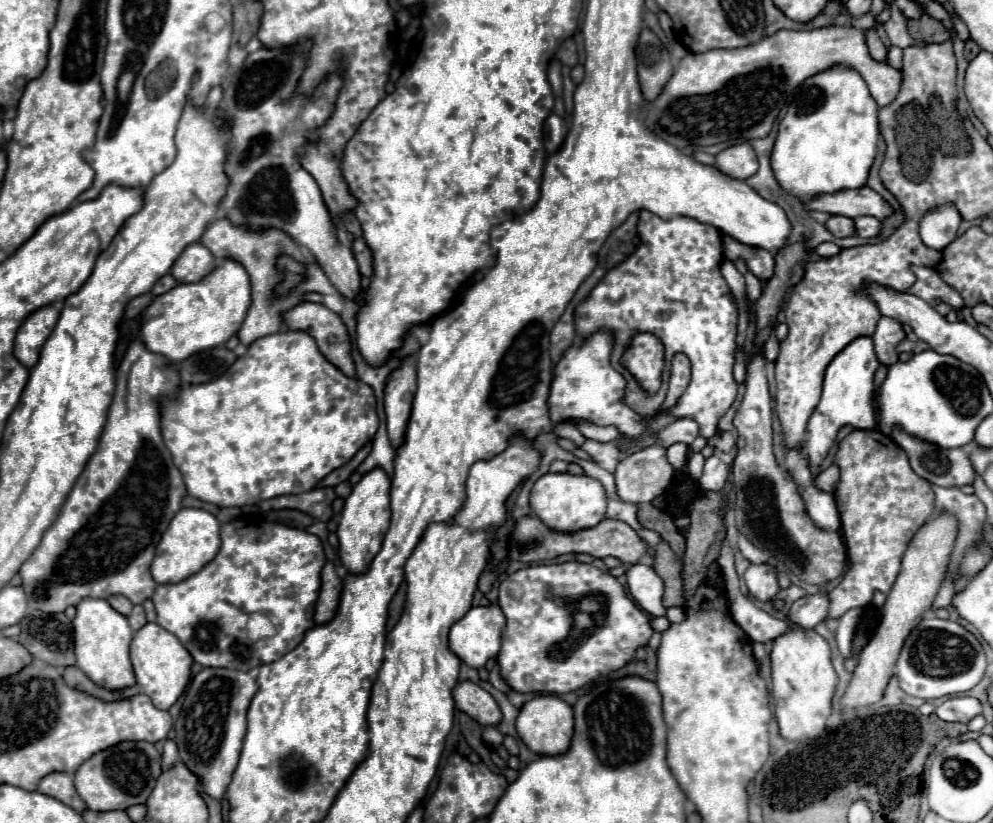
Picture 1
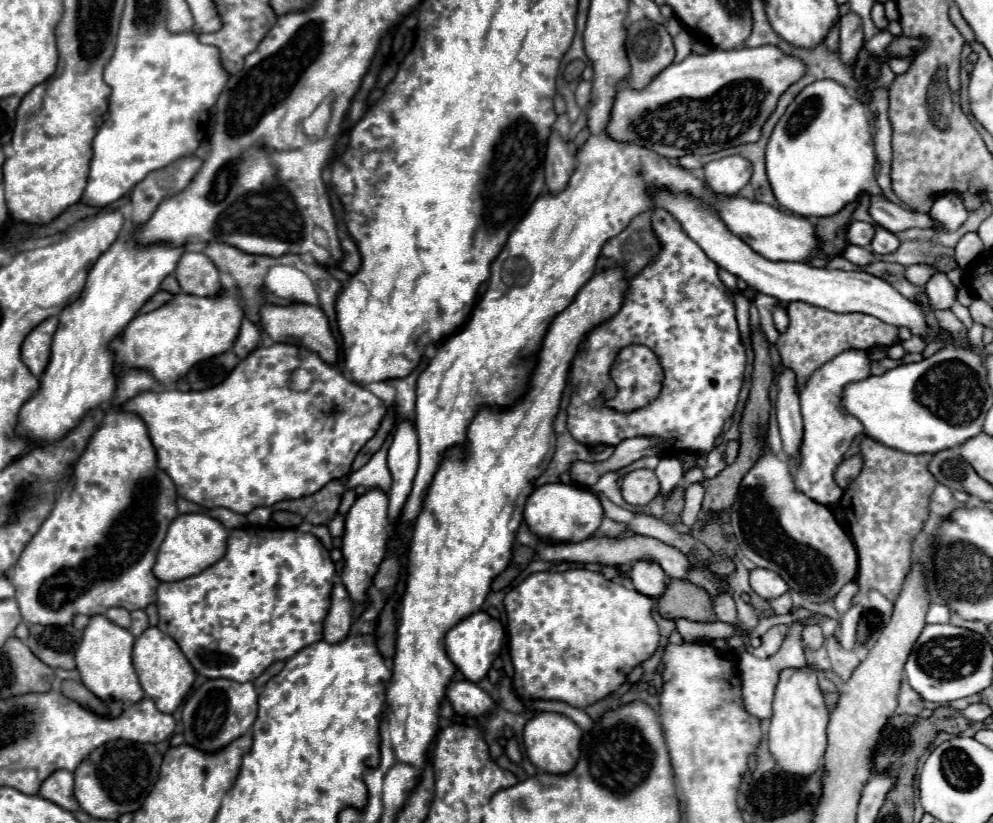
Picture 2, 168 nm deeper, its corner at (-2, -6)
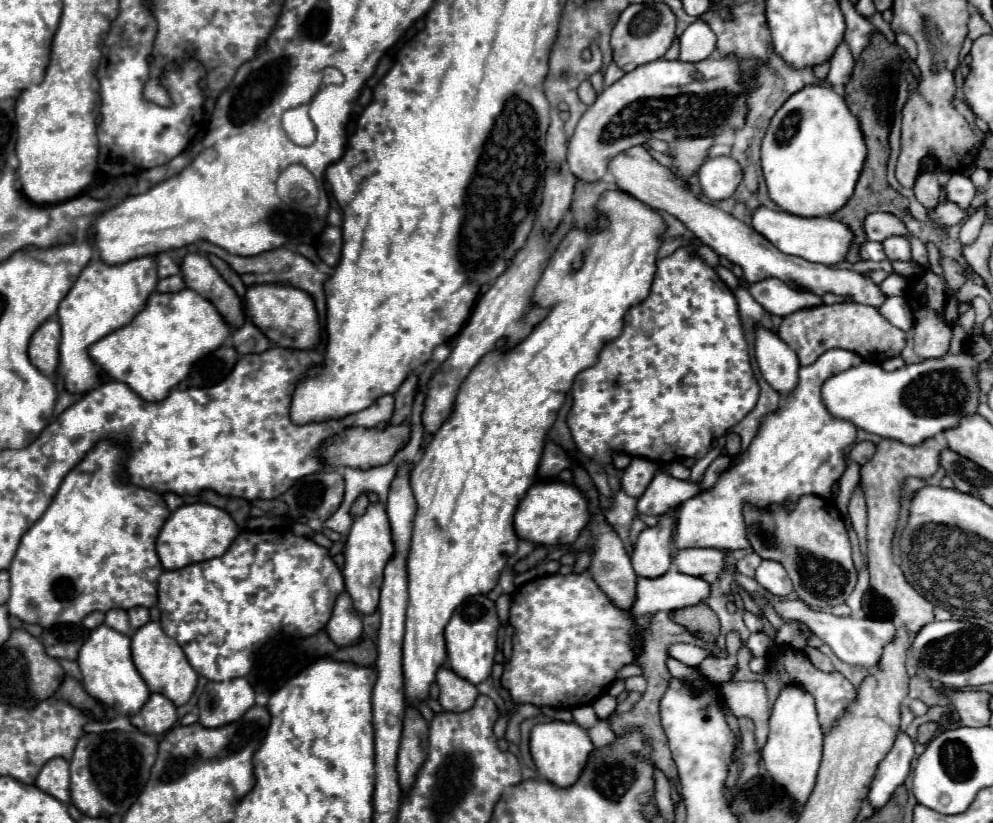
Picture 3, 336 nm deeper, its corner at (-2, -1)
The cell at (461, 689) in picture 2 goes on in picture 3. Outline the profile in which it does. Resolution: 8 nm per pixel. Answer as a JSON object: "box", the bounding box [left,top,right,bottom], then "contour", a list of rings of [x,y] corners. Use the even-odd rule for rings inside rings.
{"box":[436,668,478,712],"contour":[[[440,668],[436,674],[440,686],[440,704],[448,712],[464,712],[476,704],[478,690],[468,680],[456,676],[450,668]]]}

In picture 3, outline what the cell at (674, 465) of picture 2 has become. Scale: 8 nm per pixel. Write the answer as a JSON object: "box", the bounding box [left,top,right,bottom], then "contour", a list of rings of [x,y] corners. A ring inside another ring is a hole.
{"box":[638,468,700,514],"contour":[[[664,468],[656,472],[654,480],[638,500],[640,514],[666,514],[672,508],[682,506],[682,502],[694,498],[700,492],[698,484],[690,484],[670,476]]]}

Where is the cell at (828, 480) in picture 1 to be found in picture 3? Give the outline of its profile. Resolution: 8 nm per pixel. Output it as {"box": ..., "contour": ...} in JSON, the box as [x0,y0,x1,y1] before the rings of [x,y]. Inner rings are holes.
{"box":[848,442,876,466],"contour":[[[860,442],[860,444],[854,444],[852,450],[850,450],[850,454],[848,454],[848,460],[862,466],[864,462],[868,462],[868,460],[872,458],[874,450],[876,450],[876,446],[874,446],[872,442]]]}

